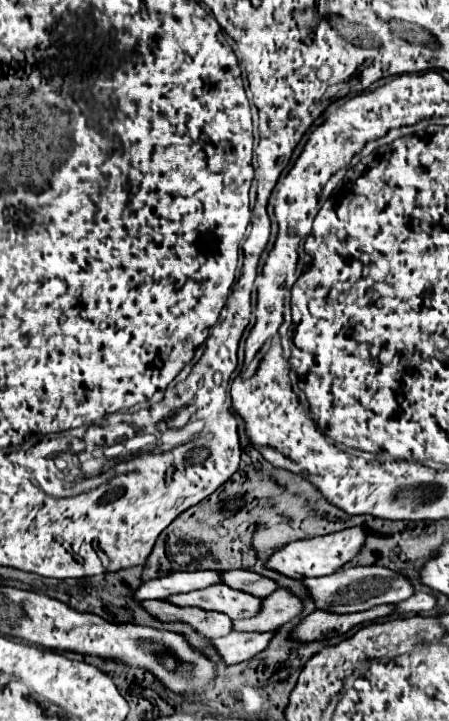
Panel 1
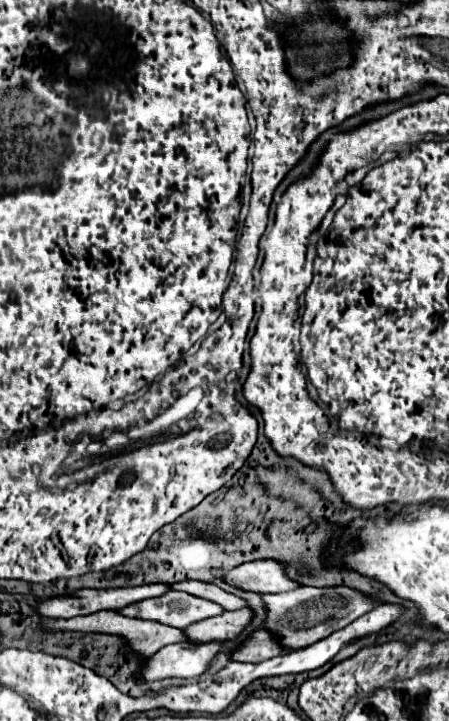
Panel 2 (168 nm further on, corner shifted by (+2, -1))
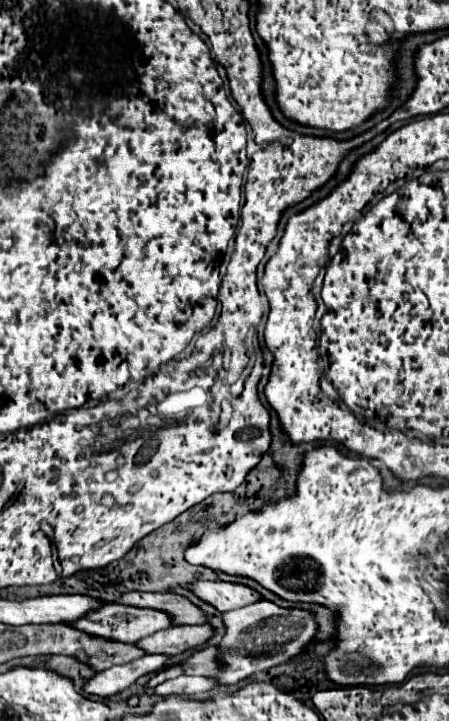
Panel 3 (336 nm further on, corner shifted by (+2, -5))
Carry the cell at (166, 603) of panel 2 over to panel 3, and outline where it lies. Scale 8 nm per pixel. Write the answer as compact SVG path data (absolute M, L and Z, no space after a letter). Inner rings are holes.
M106 604L100 606L96 610L90 610L88 614L84 614L82 618L74 620L74 622L66 622L68 626L88 634L88 636L100 636L106 640L116 640L116 642L126 642L126 644L134 644L140 638L154 634L156 630L164 630L172 626L172 620L166 612L158 612L158 610L150 610L150 608L134 608L134 606L122 606L122 604Z

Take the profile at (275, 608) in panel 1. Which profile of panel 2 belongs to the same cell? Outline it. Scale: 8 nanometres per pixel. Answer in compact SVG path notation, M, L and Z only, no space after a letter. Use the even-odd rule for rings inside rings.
M240 608L232 612L224 612L214 618L206 618L204 622L196 622L188 626L190 642L210 642L210 640L232 640L238 638L246 626L250 626L254 618L252 608Z

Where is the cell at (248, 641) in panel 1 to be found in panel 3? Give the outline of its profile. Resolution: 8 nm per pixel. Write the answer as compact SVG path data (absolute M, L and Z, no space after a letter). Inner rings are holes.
M150 654L150 656L142 656L142 658L136 658L128 664L122 664L122 666L112 666L108 670L102 670L102 672L96 672L86 684L84 684L84 690L88 694L96 694L96 696L112 696L120 690L124 690L126 686L134 684L140 676L146 676L146 674L152 674L152 672L158 672L164 668L168 656L162 656L162 654Z

